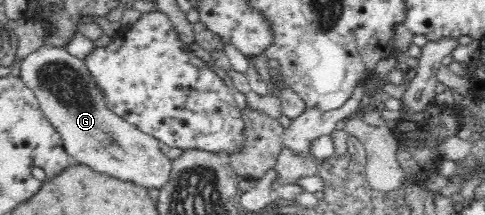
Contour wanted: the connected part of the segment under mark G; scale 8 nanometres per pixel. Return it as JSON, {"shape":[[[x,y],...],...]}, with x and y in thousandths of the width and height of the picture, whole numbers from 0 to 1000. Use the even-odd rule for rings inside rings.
{"shape":[[[87,214],[43,284],[37,340],[70,423],[87,530],[118,605],[151,753],[184,767],[196,795],[216,795],[254,842],[278,842],[307,879],[344,860],[357,772],[355,740],[332,684],[332,651],[225,498],[212,409],[192,367],[173,274],[130,223]]]}

